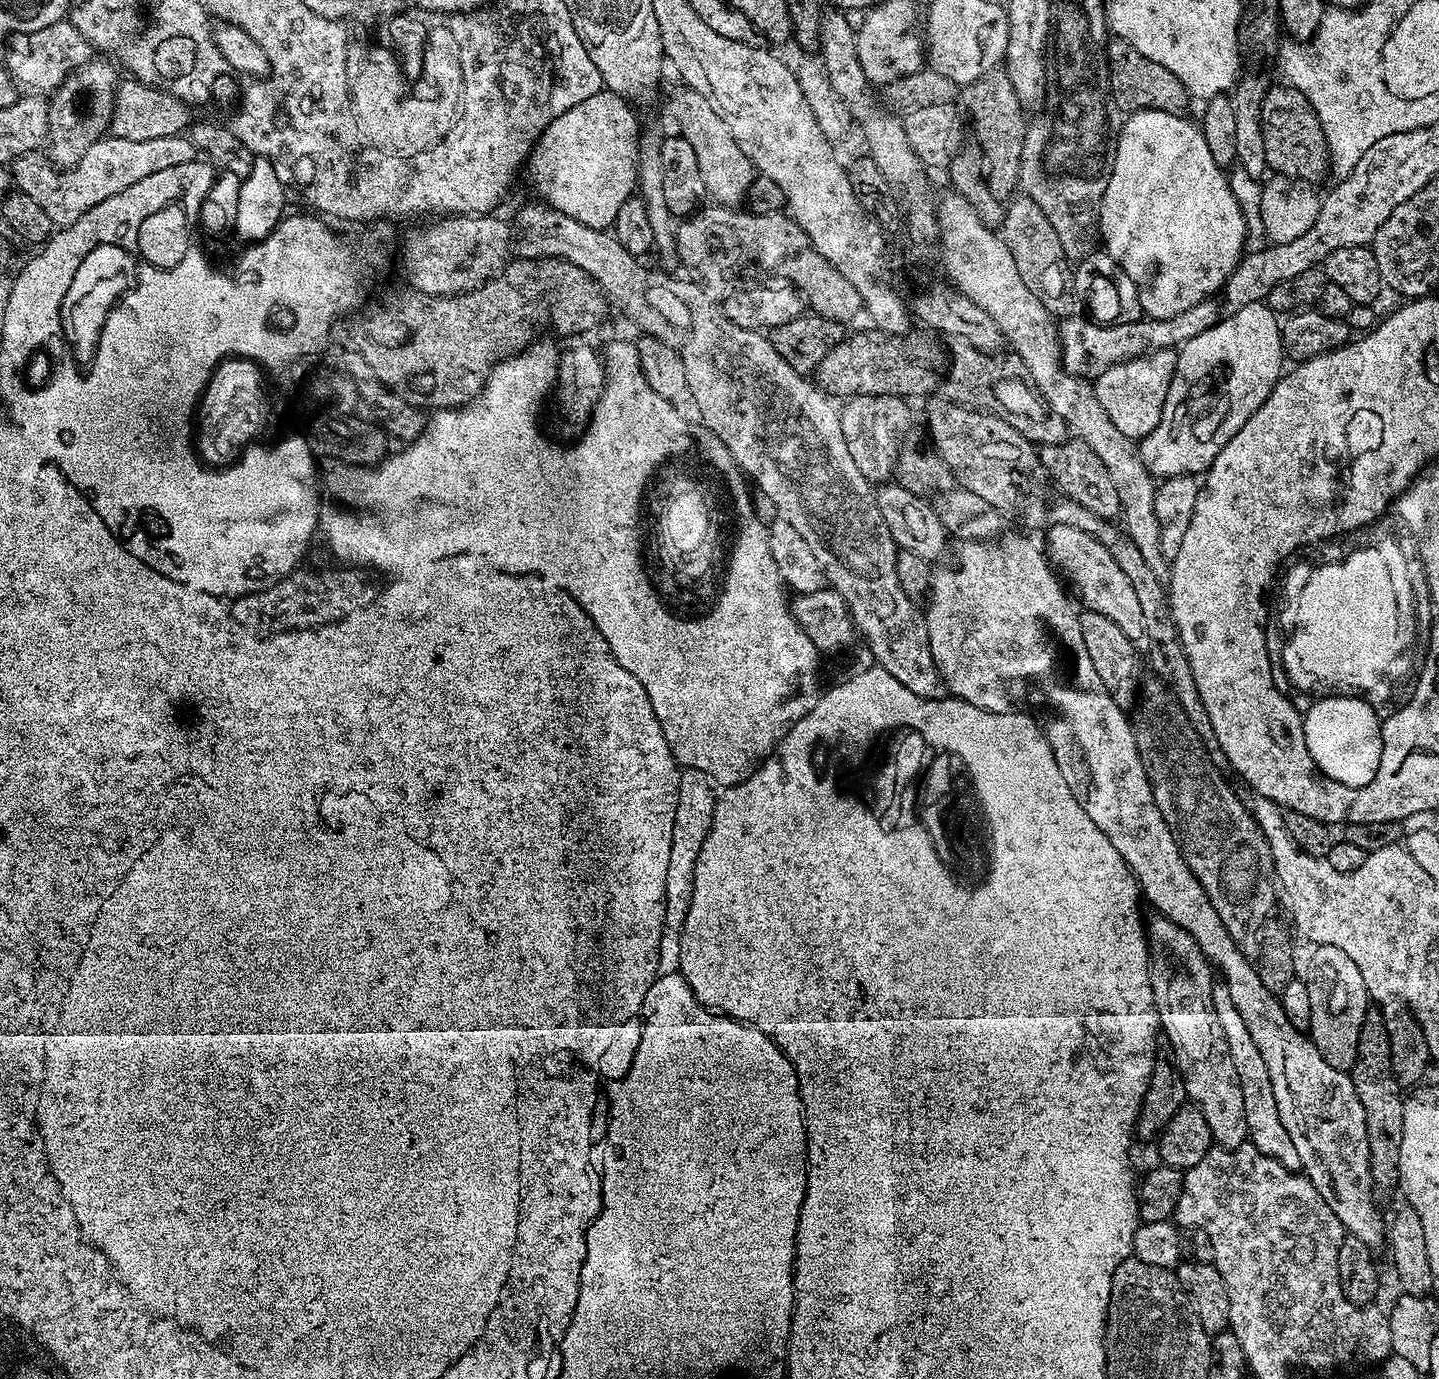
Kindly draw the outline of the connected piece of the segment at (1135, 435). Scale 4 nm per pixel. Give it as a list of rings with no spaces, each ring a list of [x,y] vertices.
[[[1175,348],[1148,352],[1145,356],[1108,368],[1095,377],[1096,397],[1102,402],[1102,410],[1106,410],[1106,418],[1110,418],[1126,438],[1139,442],[1152,433],[1154,426],[1158,426],[1176,369],[1176,354]]]

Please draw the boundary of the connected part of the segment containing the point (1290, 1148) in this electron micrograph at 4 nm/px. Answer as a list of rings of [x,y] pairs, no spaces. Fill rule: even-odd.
[[[1223,982],[1213,983],[1212,997],[1214,1010],[1218,1014],[1218,1022],[1222,1026],[1222,1034],[1226,1038],[1226,1046],[1230,1050],[1230,1058],[1234,1058],[1234,1070],[1238,1070],[1238,1082],[1242,1086],[1242,1106],[1246,1110],[1246,1126],[1248,1140],[1262,1154],[1282,1162],[1282,1166],[1296,1170],[1300,1168],[1298,1150],[1294,1150],[1294,1141],[1286,1134],[1286,1126],[1282,1126],[1282,1118],[1278,1118],[1278,1102],[1274,1102],[1274,1086],[1270,1086],[1270,1070],[1266,1070],[1266,1061],[1258,1050],[1254,1038],[1250,1038],[1250,1030],[1246,1030],[1246,1022],[1242,1014],[1230,999],[1230,990]]]

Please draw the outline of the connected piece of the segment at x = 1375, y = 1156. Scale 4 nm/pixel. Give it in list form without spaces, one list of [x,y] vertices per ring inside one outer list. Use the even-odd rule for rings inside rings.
[[[1369,1007],[1364,1015],[1362,1030],[1358,1034],[1356,1060],[1352,1064],[1350,1075],[1358,1094],[1358,1102],[1362,1102],[1362,1111],[1366,1113],[1366,1142],[1370,1142],[1370,1174],[1373,1185],[1380,1190],[1395,1189],[1400,1179],[1405,1097],[1390,1066],[1390,1034],[1386,1034],[1384,1013],[1379,1007]]]

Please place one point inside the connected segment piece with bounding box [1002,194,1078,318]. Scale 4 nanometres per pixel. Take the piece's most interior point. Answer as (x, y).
(1038, 249)

